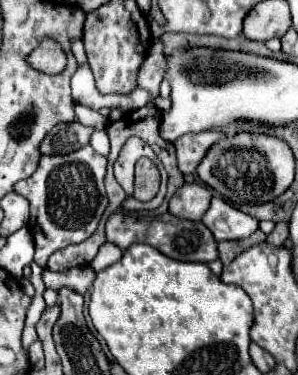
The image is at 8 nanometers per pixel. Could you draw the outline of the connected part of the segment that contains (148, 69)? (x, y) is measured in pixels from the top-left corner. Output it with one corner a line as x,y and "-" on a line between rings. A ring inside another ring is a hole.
153,41
151,51
149,51
149,59
143,61
143,65
141,65
139,73
137,73
137,85
141,89
149,91
151,97
157,97
157,93
159,93
161,63
165,63
165,59
163,59
163,43

